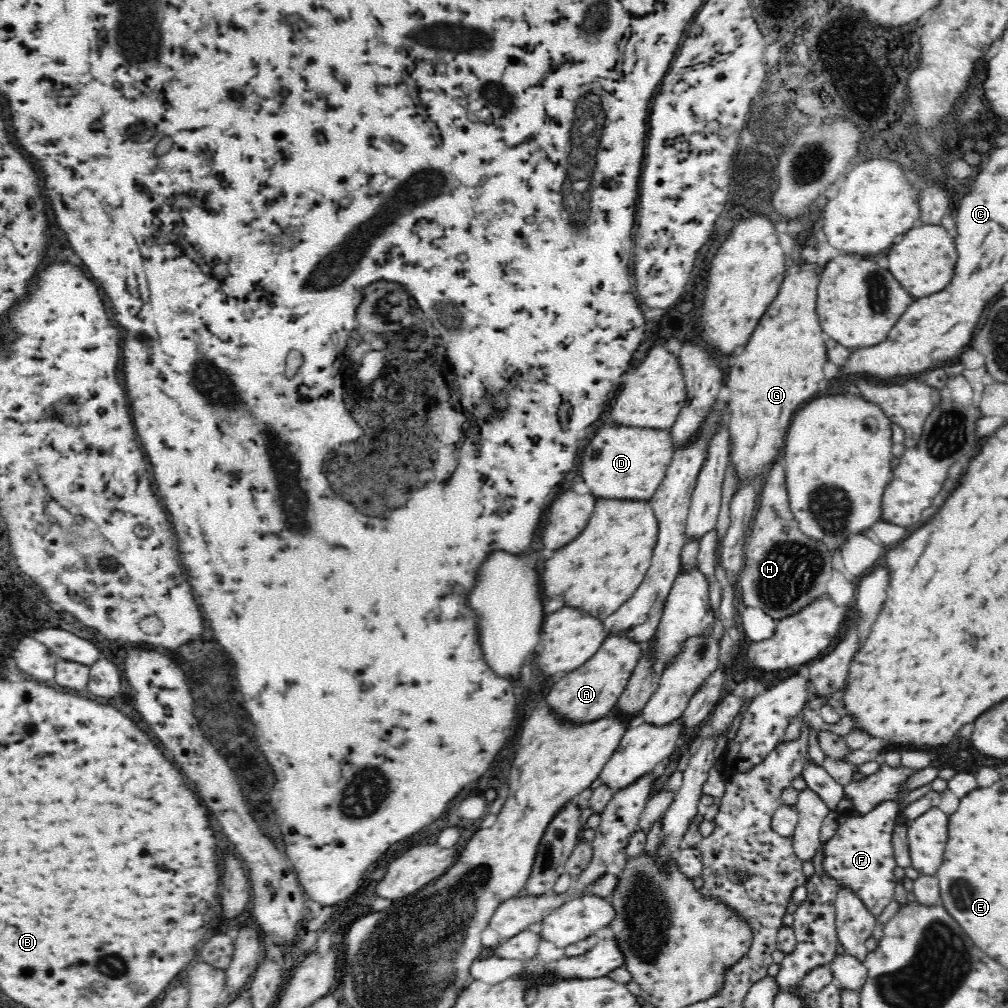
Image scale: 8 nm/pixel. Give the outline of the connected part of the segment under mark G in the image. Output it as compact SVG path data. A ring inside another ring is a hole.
M804 262L799 267L789 265L779 293L755 326L744 351L735 359L725 383L730 388L727 401L730 411L729 431L731 436L731 463L739 474L739 482L746 482L750 476L758 476L768 469L777 458L793 416L804 402L812 400L820 384L824 384L824 364L829 361L826 334L819 323L817 308L817 288L819 278L814 267Z

